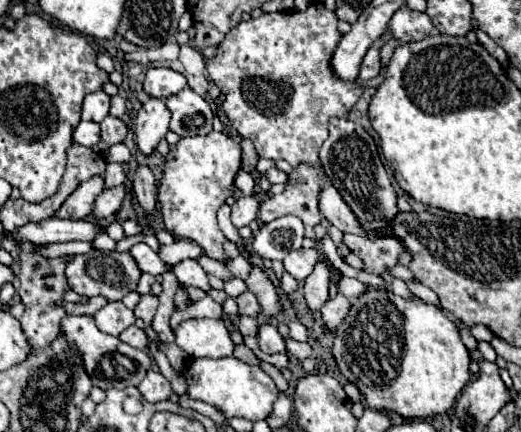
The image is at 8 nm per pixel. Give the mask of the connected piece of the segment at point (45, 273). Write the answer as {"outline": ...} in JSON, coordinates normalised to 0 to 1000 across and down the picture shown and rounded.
{"outline":[[[35,553],[31,558],[35,572],[35,604],[38,604],[38,669],[35,683],[46,701],[46,729],[38,734],[42,762],[50,771],[50,780],[61,794],[65,813],[81,813],[81,803],[96,799],[115,771],[115,752],[119,738],[127,734],[127,720],[111,706],[111,697],[123,697],[123,678],[134,669],[131,650],[127,650],[127,613],[134,604],[134,595],[107,595],[107,600],[92,600],[84,590],[77,590],[77,572],[69,563]]]}

